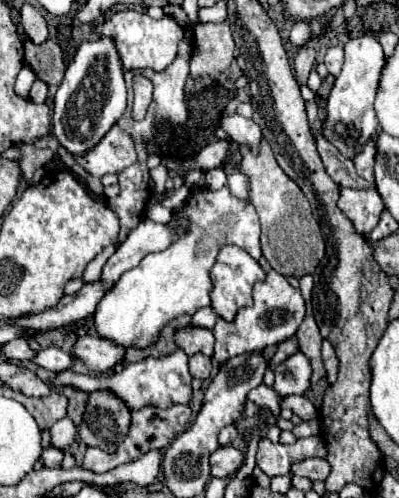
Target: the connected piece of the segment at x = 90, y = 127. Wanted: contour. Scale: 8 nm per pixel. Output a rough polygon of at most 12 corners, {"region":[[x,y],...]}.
{"region":[[83,41],[55,93],[53,133],[95,147],[125,111],[113,41]]}

